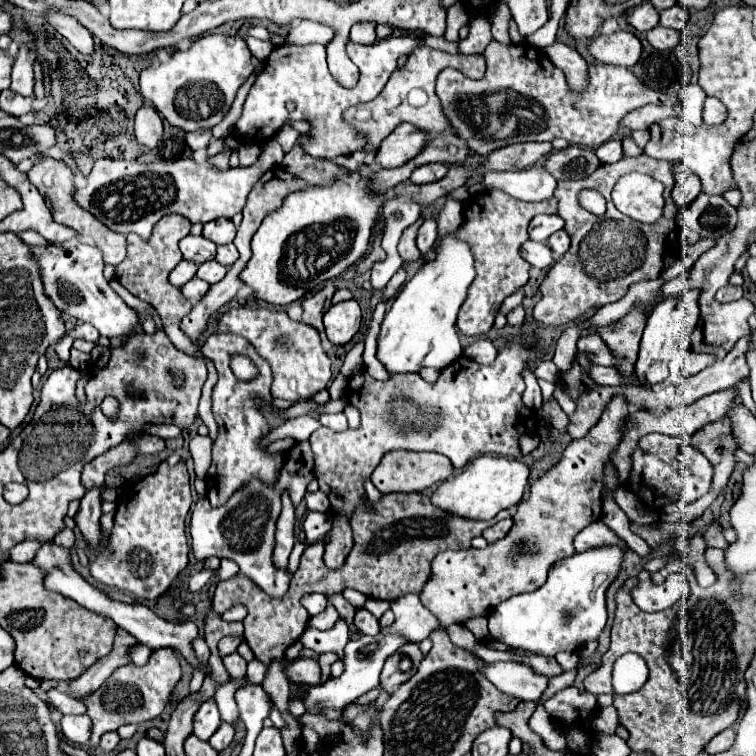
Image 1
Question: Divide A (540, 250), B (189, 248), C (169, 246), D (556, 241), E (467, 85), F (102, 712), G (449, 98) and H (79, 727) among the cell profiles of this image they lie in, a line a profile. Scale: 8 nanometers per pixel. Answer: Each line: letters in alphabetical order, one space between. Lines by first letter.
A
B
C
D
E G
F
H

